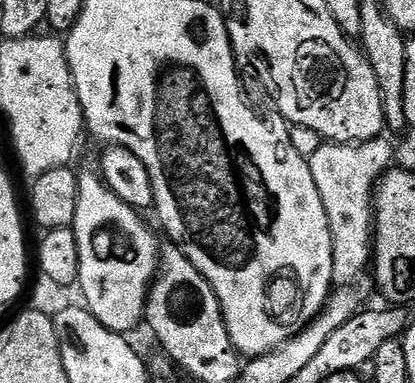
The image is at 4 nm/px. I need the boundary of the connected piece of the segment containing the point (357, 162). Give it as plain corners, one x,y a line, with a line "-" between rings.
380,136
368,142
356,144
336,144
331,141
322,143
313,157
309,159
309,167
313,174
314,183
322,197
323,208
326,209
327,220
330,221
332,256
334,257
333,284
336,287
349,286
359,282
367,265
369,268
374,251
375,228
375,188
381,176
391,170
395,162
392,141

